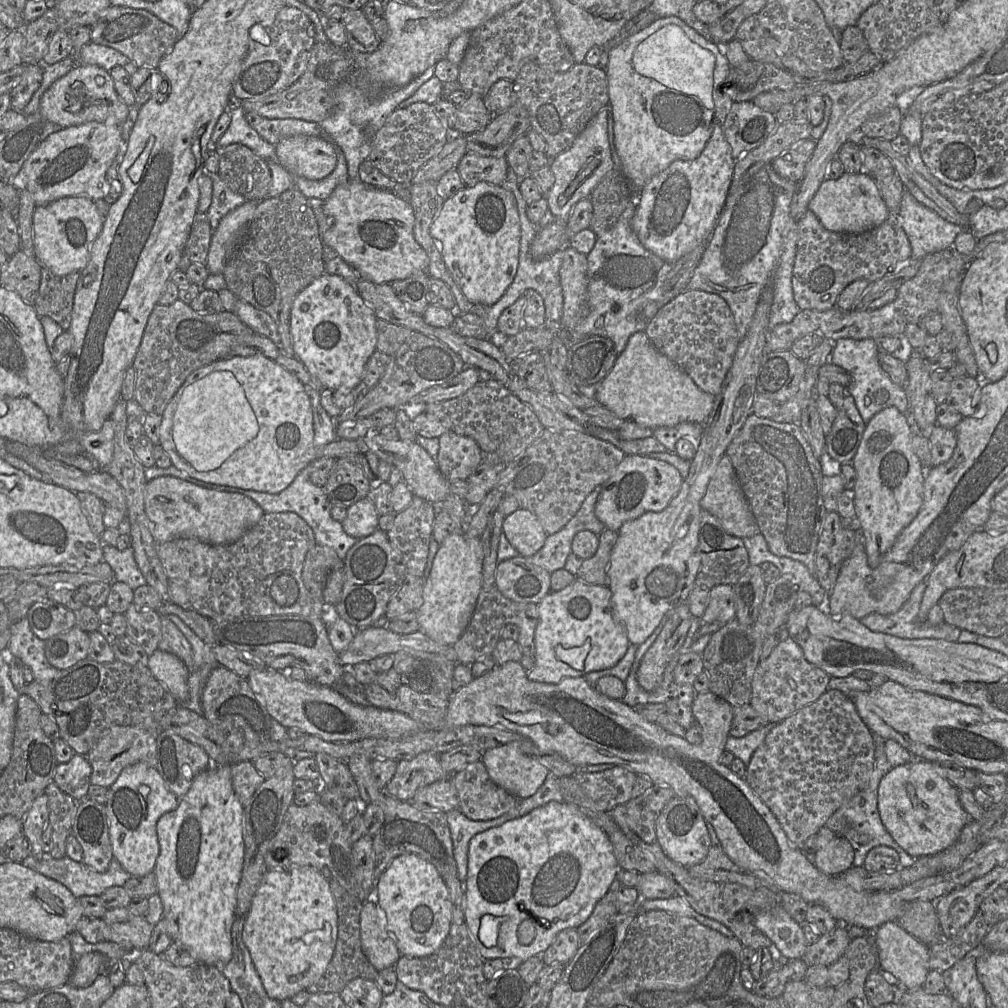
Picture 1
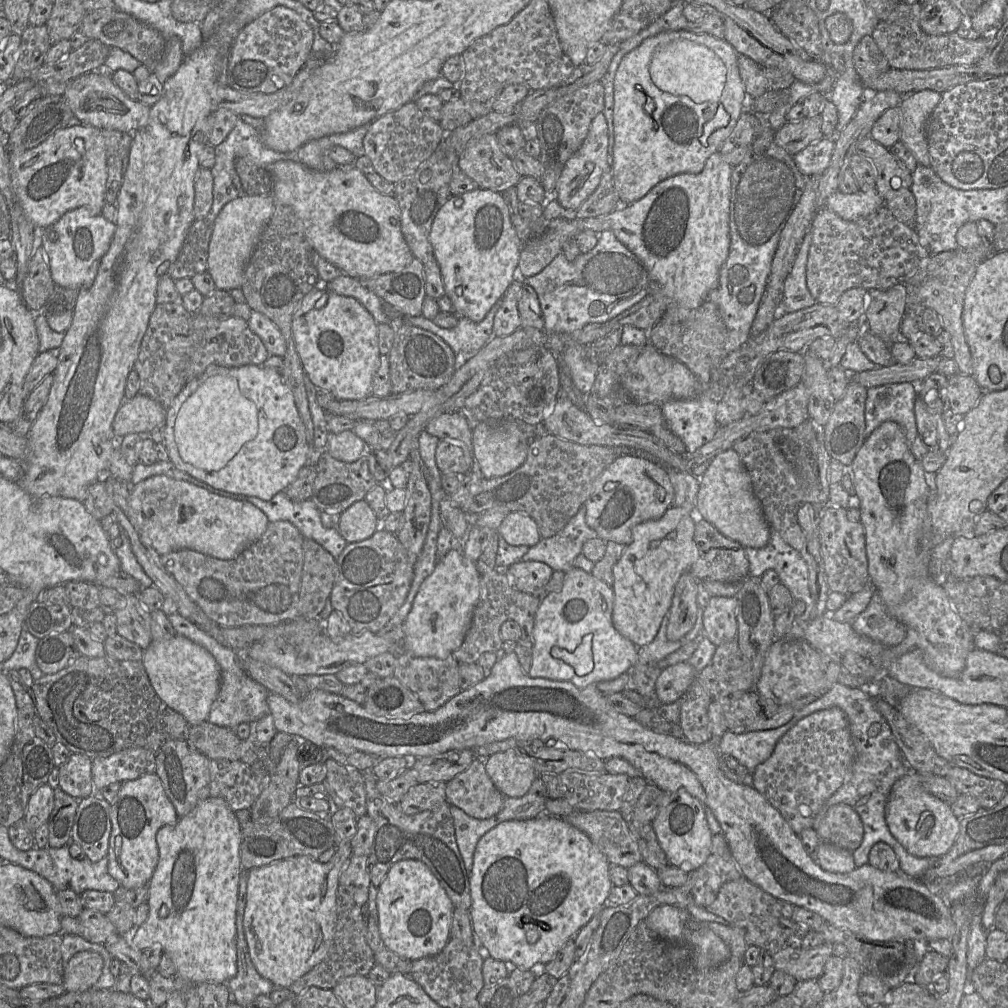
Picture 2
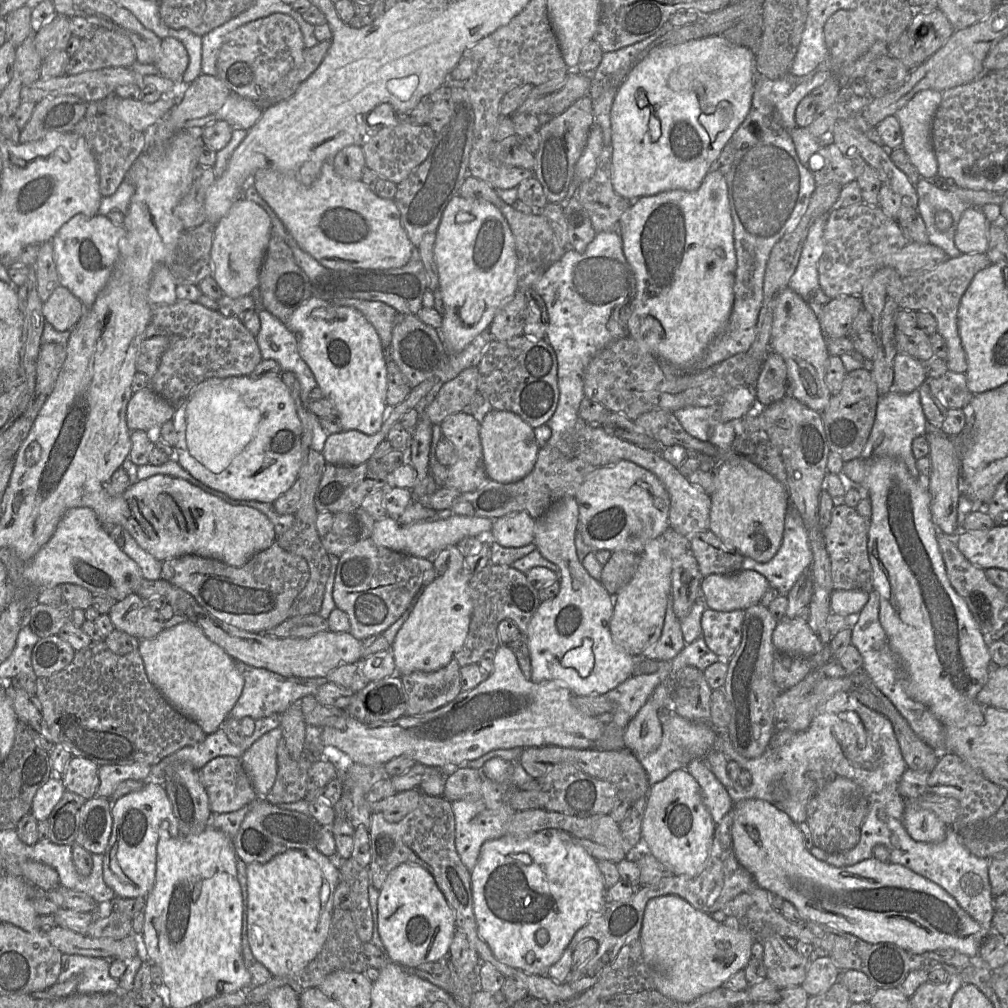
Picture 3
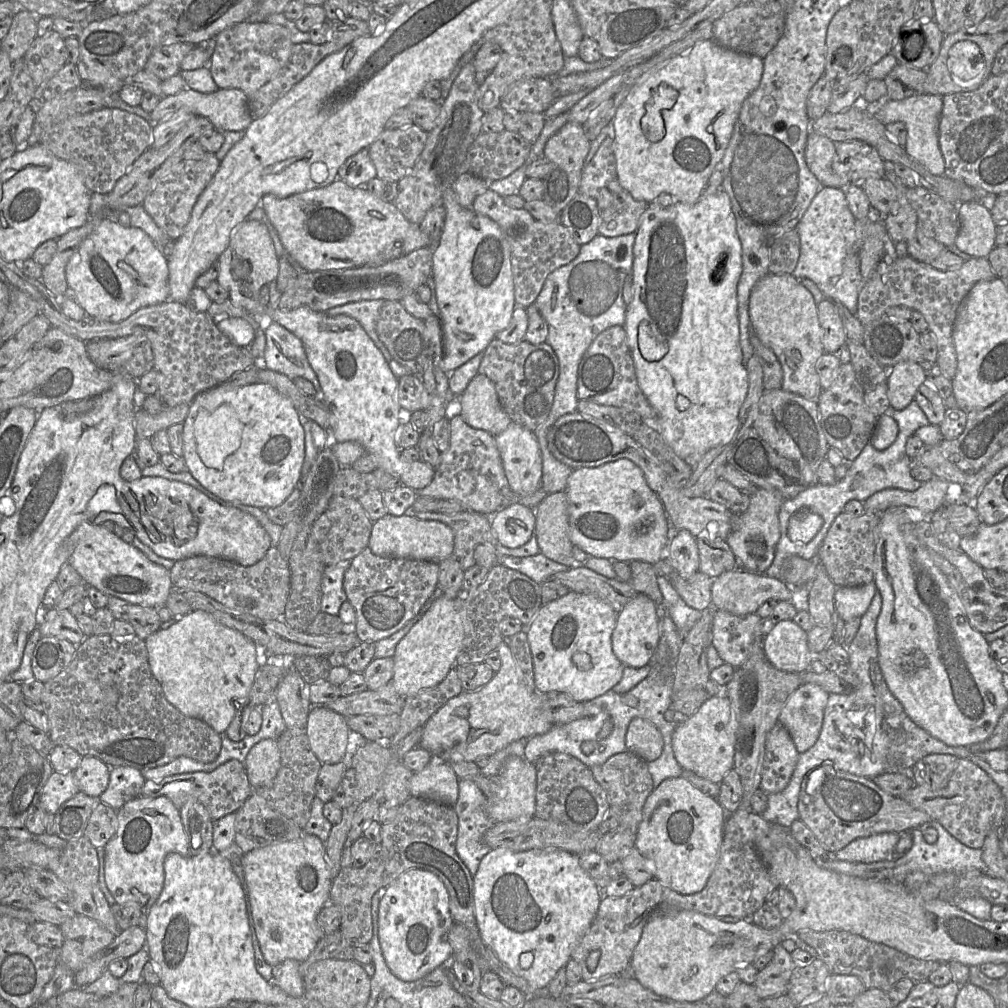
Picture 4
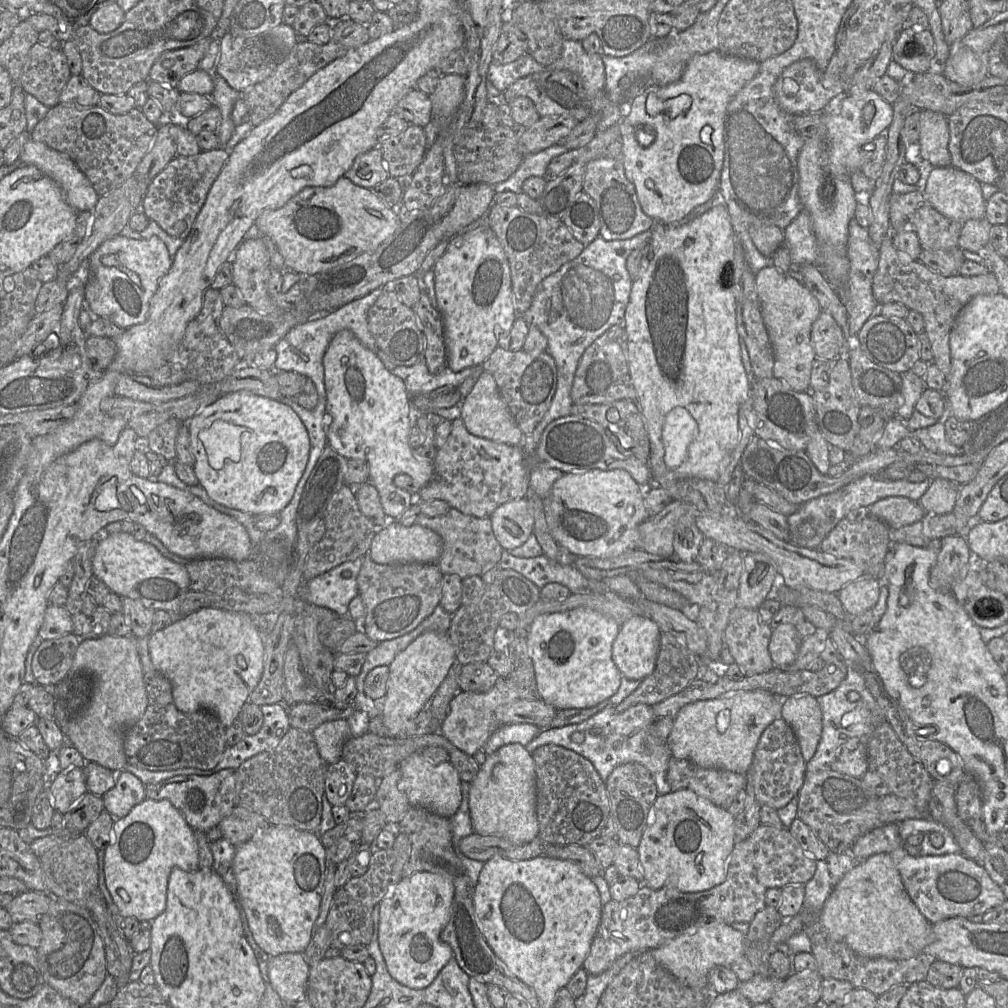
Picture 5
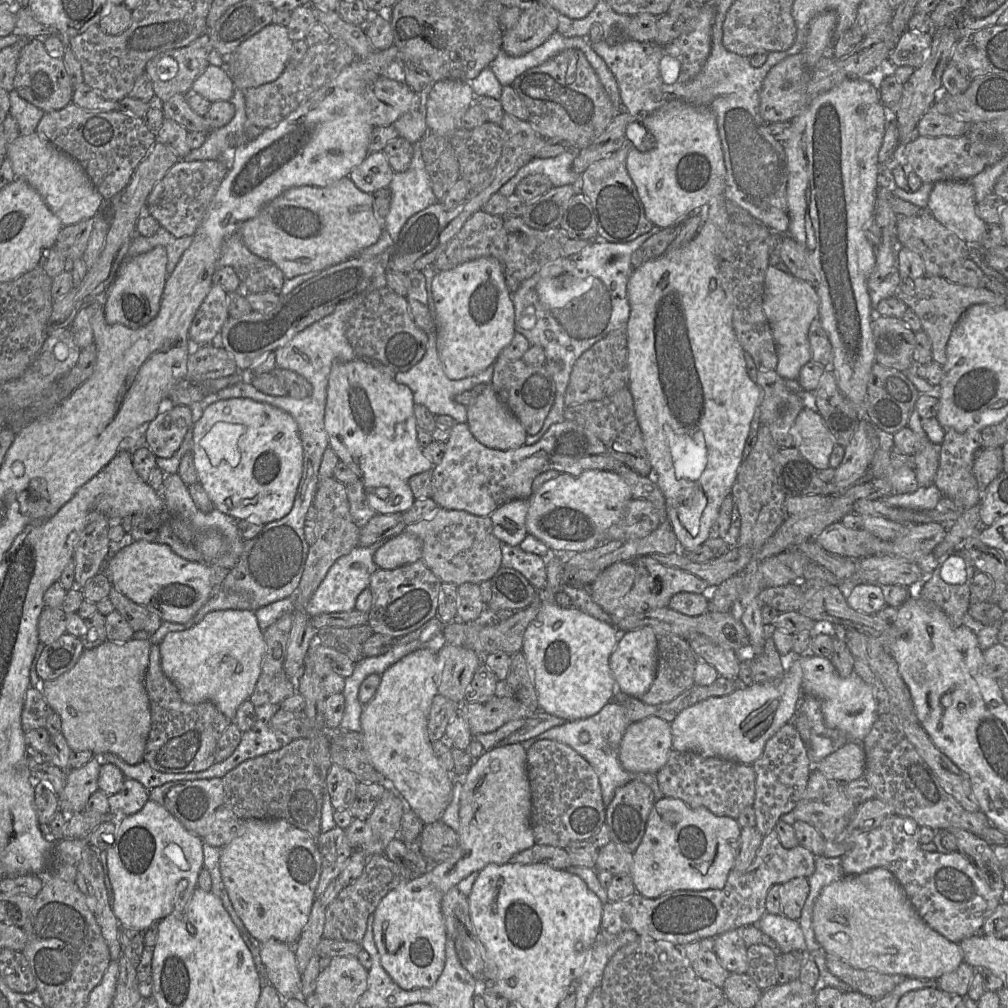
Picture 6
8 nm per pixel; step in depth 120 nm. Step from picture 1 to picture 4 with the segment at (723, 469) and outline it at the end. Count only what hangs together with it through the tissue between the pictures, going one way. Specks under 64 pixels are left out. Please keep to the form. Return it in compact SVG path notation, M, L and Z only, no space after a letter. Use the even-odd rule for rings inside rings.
M756 488L750 496L748 509L733 515L733 529L726 539L743 569L764 575L774 561L780 540L779 511L785 498L777 491Z

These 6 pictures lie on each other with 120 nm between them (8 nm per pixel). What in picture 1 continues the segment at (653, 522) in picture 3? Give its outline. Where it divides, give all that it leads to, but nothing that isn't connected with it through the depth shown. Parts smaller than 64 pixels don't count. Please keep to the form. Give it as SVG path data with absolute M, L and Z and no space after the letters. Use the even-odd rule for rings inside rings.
M625 455L615 472L602 485L595 515L606 529L618 532L626 521L648 511L664 510L681 488L683 478L671 464L641 455Z

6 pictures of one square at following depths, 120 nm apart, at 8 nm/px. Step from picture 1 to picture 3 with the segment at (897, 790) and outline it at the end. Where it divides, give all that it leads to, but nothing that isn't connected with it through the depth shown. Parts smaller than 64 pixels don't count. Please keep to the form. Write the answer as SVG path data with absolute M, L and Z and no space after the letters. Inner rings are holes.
M904 807L903 826L909 836L916 842L942 842L948 830L932 811L927 809L913 809Z

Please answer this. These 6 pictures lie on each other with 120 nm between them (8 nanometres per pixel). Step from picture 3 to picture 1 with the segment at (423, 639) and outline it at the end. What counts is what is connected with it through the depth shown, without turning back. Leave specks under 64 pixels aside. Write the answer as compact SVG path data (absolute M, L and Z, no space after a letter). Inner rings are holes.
M465 532L449 535L440 545L433 560L431 571L425 580L423 603L416 611L419 631L435 642L453 646L467 628L473 615L482 586L483 548L480 538L469 537Z

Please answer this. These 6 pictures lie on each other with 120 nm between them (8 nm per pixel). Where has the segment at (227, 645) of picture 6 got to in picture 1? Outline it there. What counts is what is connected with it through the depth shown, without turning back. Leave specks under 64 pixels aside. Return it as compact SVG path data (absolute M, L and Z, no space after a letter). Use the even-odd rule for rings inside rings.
M160 649L148 657L147 667L153 676L171 693L178 705L189 698L189 671L175 655Z

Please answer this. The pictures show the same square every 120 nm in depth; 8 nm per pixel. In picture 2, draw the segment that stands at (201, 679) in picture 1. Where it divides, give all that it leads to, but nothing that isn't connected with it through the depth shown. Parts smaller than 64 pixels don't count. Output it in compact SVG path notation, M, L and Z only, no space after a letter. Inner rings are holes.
M179 613L167 616L178 635L182 635L205 648L216 660L220 669L220 689L211 706L208 722L232 730L241 723L257 722L270 714L267 703L269 691L254 681L243 669L240 657L229 648L219 644L215 639L200 630L195 624L183 618Z

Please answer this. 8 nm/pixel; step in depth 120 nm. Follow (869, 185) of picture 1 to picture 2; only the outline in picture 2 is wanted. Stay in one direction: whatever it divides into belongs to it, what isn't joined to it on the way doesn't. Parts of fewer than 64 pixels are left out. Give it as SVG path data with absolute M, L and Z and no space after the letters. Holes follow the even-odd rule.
M876 188L858 190L852 194L844 194L838 190L827 198L824 208L844 220L853 221L873 214L884 205L884 202Z

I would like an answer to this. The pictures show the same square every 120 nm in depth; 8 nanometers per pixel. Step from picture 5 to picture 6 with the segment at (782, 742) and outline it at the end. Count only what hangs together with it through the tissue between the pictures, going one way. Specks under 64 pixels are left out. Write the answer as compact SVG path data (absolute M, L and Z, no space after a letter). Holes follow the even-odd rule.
M792 722L782 726L765 744L763 753L753 763L756 774L753 804L756 827L763 837L774 830L782 815L791 812L804 794L811 771L807 746Z

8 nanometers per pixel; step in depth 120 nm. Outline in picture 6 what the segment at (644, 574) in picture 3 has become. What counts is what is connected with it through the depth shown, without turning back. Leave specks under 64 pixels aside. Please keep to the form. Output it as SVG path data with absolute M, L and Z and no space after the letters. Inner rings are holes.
M645 626L625 632L610 657L610 668L619 691L640 699L655 680L657 659L658 636L651 627Z

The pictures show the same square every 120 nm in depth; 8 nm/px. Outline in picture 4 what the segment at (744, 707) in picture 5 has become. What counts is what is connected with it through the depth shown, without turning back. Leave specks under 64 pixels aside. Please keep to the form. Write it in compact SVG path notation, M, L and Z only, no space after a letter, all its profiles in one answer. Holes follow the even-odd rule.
M722 693L711 696L698 711L685 721L678 723L672 737L675 759L683 770L719 784L734 766L734 739L731 736L730 701Z

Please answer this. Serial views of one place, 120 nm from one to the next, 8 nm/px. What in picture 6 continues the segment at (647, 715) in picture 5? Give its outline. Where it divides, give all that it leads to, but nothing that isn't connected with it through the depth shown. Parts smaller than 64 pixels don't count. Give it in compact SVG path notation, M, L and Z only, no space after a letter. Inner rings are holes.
M611 701L607 703L597 714L591 717L580 720L567 721L563 725L553 727L534 738L522 742L521 745L526 751L528 751L530 747L538 741L553 740L572 748L590 764L598 776L601 787L602 800L605 807L611 803L618 788L634 780L643 782L649 786L654 794L656 802L665 797L659 789L656 774L628 772L622 768L619 761L618 754L620 743L627 727L631 723L632 722L628 717L625 707ZM581 732L587 732L590 735L589 742L586 744L581 743L579 740L579 735Z

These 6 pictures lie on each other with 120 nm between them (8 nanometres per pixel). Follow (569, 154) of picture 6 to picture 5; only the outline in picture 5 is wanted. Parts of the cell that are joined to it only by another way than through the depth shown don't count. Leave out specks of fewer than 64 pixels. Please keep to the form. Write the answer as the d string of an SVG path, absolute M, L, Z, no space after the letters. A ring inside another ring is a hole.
M556 143L540 152L529 154L523 158L518 169L507 180L492 185L495 193L512 191L517 195L522 192L524 181L530 177L548 178L547 168L549 163L560 154L567 152L564 145Z

